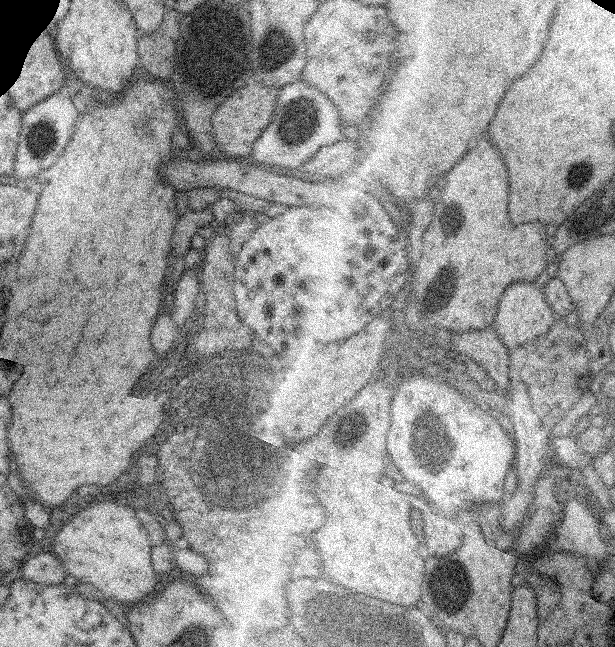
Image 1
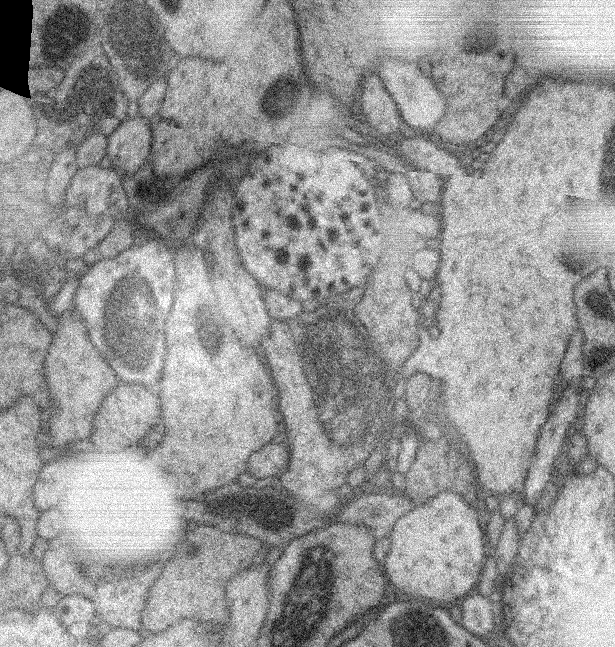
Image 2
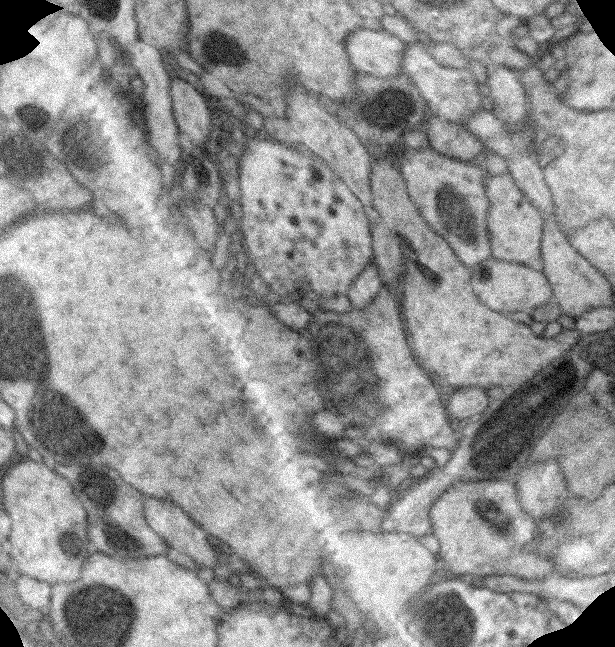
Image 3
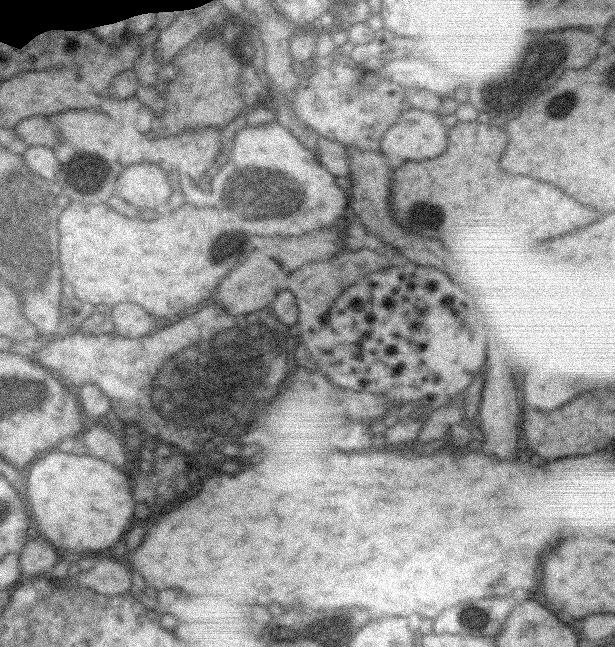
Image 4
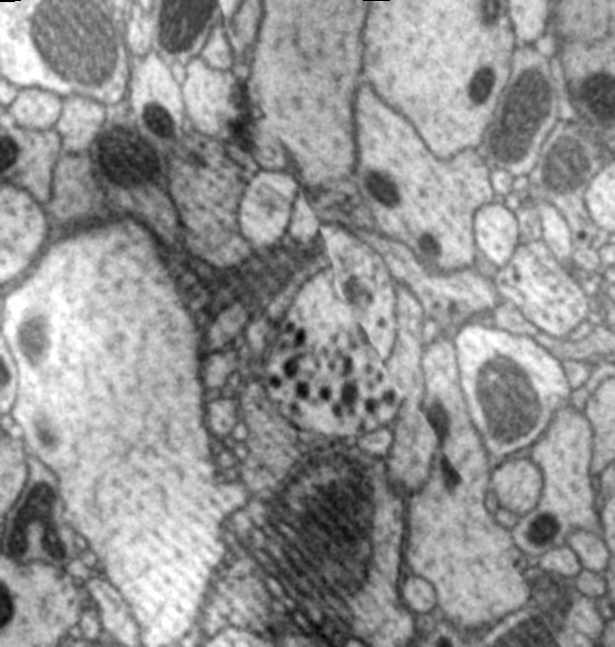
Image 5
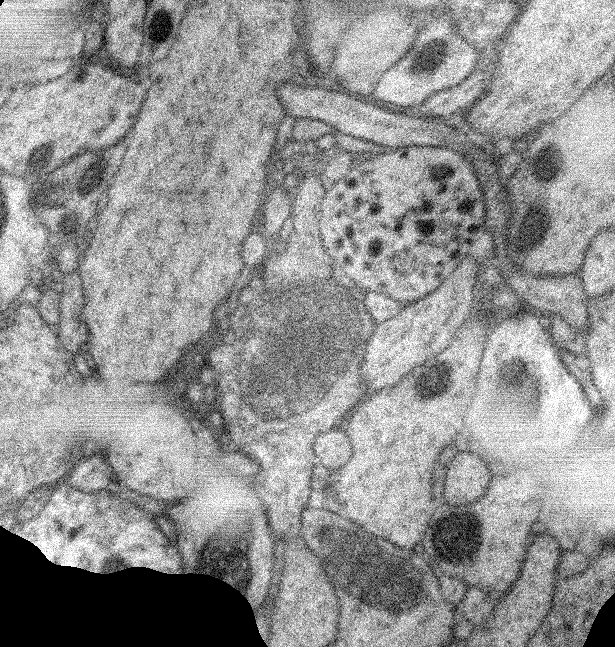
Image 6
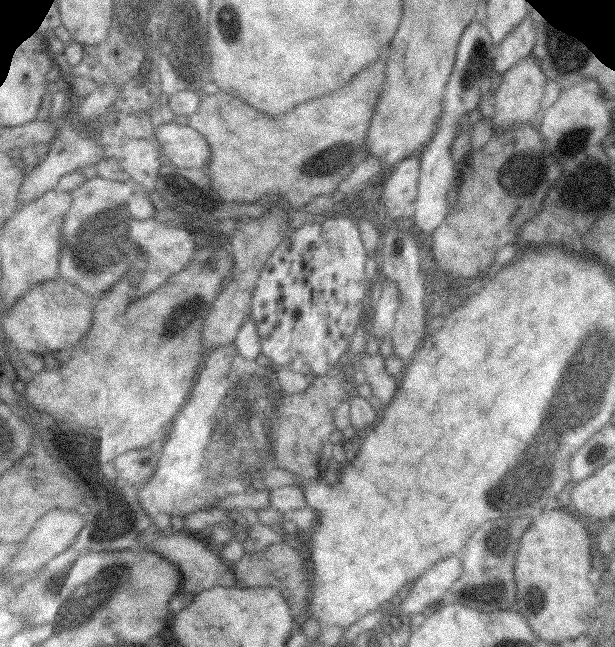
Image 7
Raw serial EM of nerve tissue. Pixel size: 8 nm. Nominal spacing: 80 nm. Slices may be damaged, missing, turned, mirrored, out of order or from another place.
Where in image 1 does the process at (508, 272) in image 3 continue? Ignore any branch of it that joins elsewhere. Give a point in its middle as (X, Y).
(442, 529)

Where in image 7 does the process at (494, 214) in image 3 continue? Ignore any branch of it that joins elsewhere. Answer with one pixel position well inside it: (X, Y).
(26, 244)

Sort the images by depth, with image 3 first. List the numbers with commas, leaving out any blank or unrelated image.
3, 7, 2, 5, 4, 6, 1

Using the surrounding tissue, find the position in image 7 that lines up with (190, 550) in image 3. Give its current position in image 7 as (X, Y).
(429, 594)

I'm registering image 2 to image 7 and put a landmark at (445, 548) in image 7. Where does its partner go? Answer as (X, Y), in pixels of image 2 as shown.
(559, 327)

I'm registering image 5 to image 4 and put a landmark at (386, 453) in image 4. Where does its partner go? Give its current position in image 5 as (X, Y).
(196, 397)

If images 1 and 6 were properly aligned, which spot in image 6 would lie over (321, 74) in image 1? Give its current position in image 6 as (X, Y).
(458, 13)

